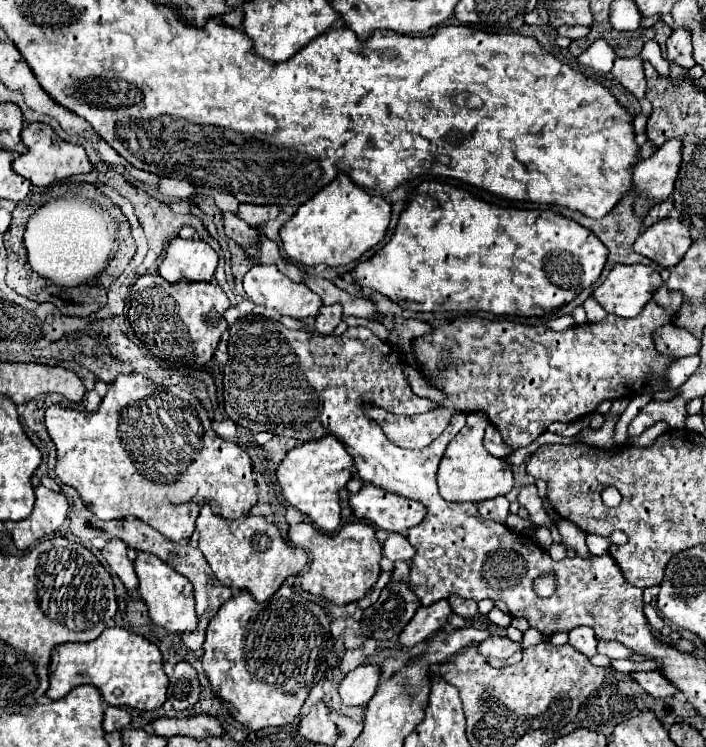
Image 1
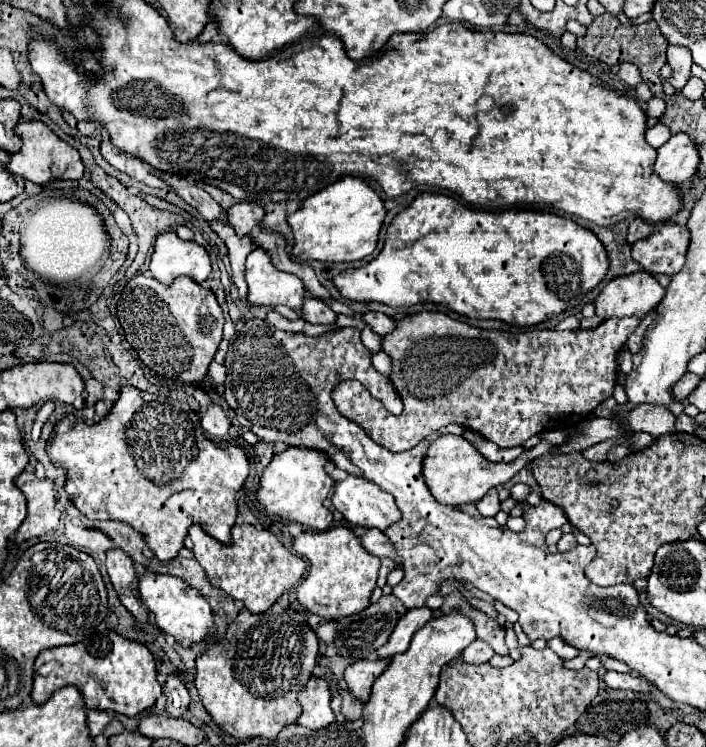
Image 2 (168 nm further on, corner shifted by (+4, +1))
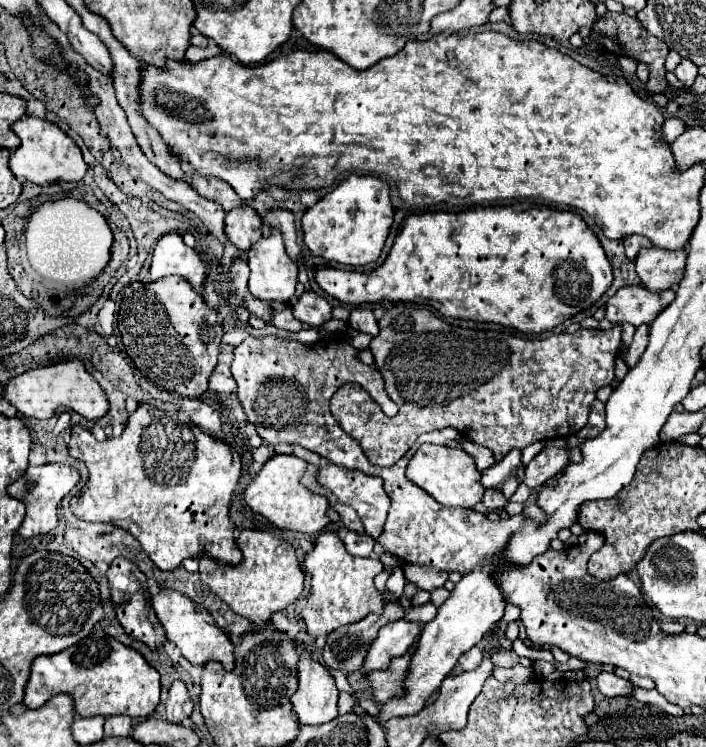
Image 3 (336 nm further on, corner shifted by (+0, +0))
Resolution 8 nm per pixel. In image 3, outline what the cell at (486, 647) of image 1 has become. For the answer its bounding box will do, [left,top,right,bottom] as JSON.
[460,647,484,671]

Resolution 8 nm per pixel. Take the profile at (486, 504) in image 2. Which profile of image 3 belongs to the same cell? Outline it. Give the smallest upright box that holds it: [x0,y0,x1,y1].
[482,489,508,511]

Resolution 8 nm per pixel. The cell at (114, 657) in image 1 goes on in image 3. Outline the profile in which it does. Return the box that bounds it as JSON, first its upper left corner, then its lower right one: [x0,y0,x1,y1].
[22,635,160,717]

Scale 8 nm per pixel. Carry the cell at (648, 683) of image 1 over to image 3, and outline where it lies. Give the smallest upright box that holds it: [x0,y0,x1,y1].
[596,671,632,697]

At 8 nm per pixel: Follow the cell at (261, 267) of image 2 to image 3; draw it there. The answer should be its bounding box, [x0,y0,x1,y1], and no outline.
[248,229,298,303]

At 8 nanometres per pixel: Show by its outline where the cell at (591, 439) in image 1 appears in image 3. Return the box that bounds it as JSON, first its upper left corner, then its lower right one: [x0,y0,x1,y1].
[406,445,486,507]

